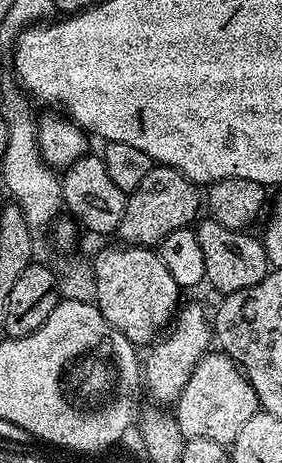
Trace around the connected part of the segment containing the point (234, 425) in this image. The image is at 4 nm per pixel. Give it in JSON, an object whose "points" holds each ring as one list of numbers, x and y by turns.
{"points":[[213,350,202,356,189,373,175,405,175,419,177,429,188,439,211,438,211,442,229,446,235,434,243,430,247,418,251,418,257,411,257,395,245,373,228,356]]}

